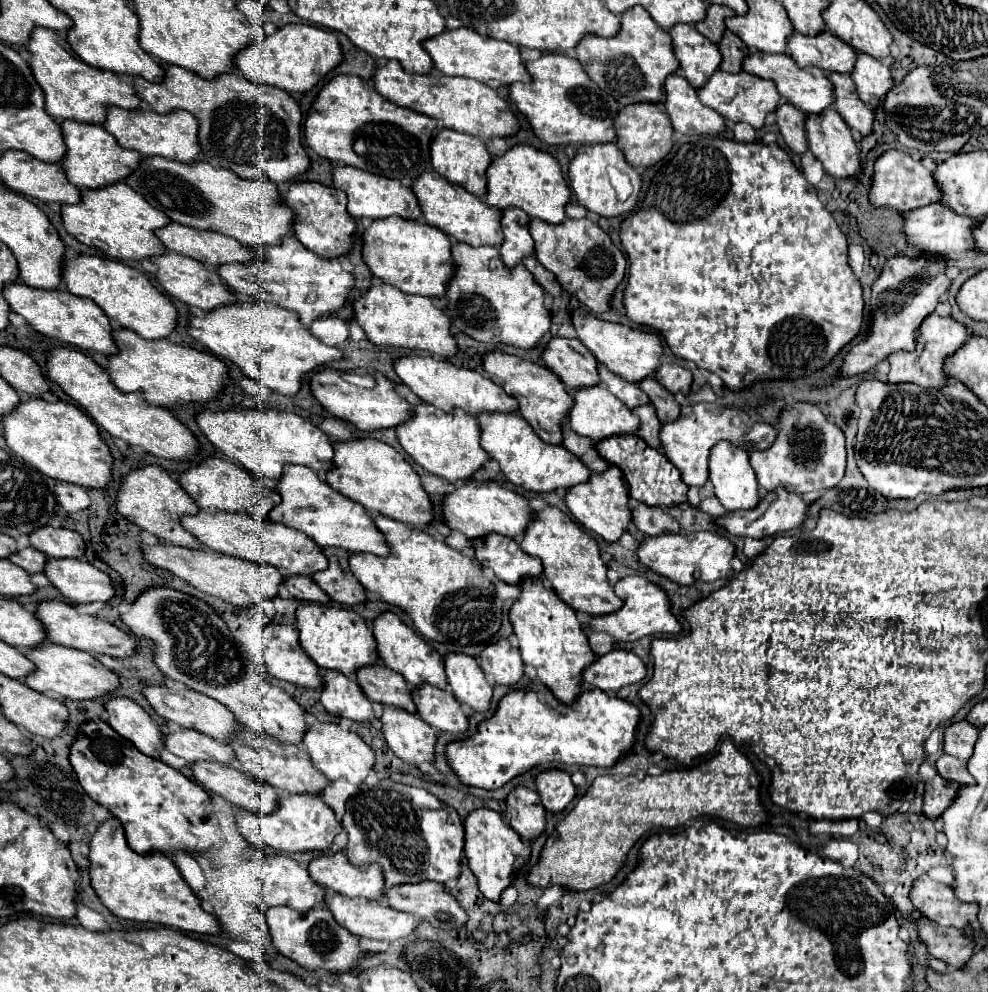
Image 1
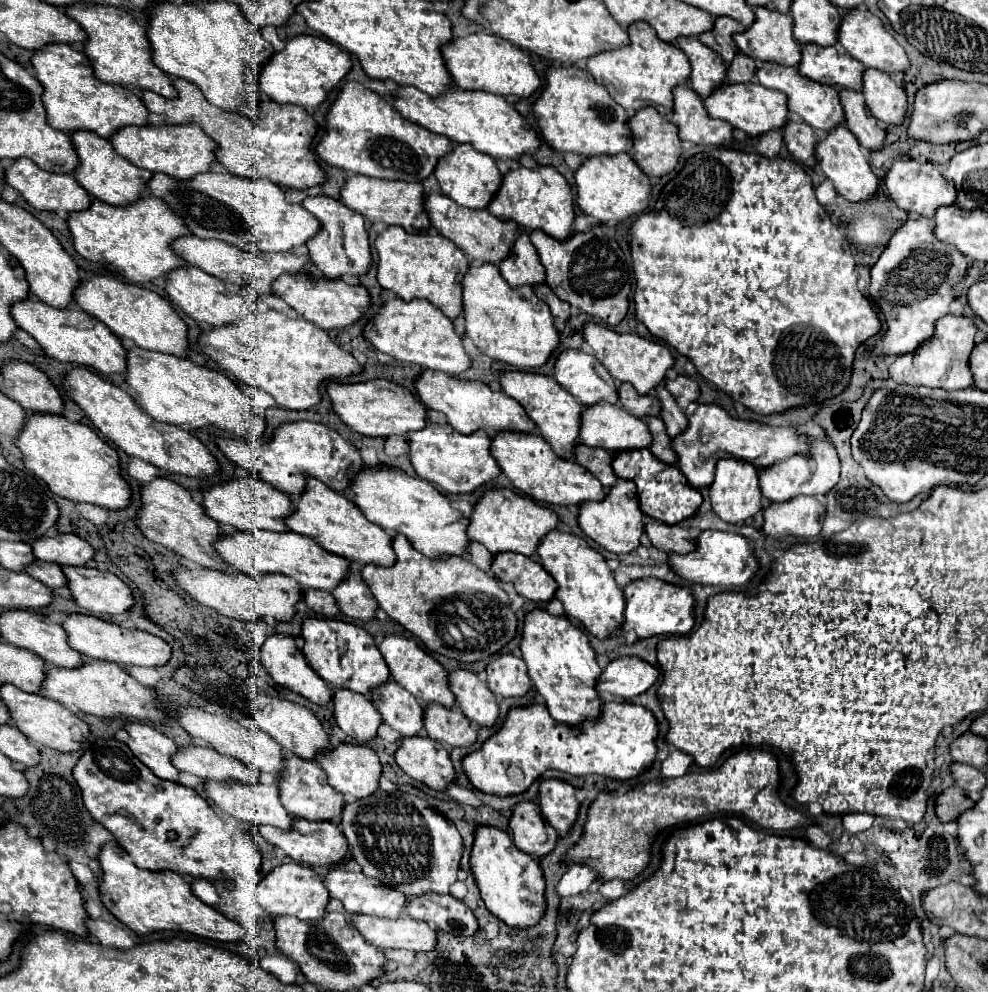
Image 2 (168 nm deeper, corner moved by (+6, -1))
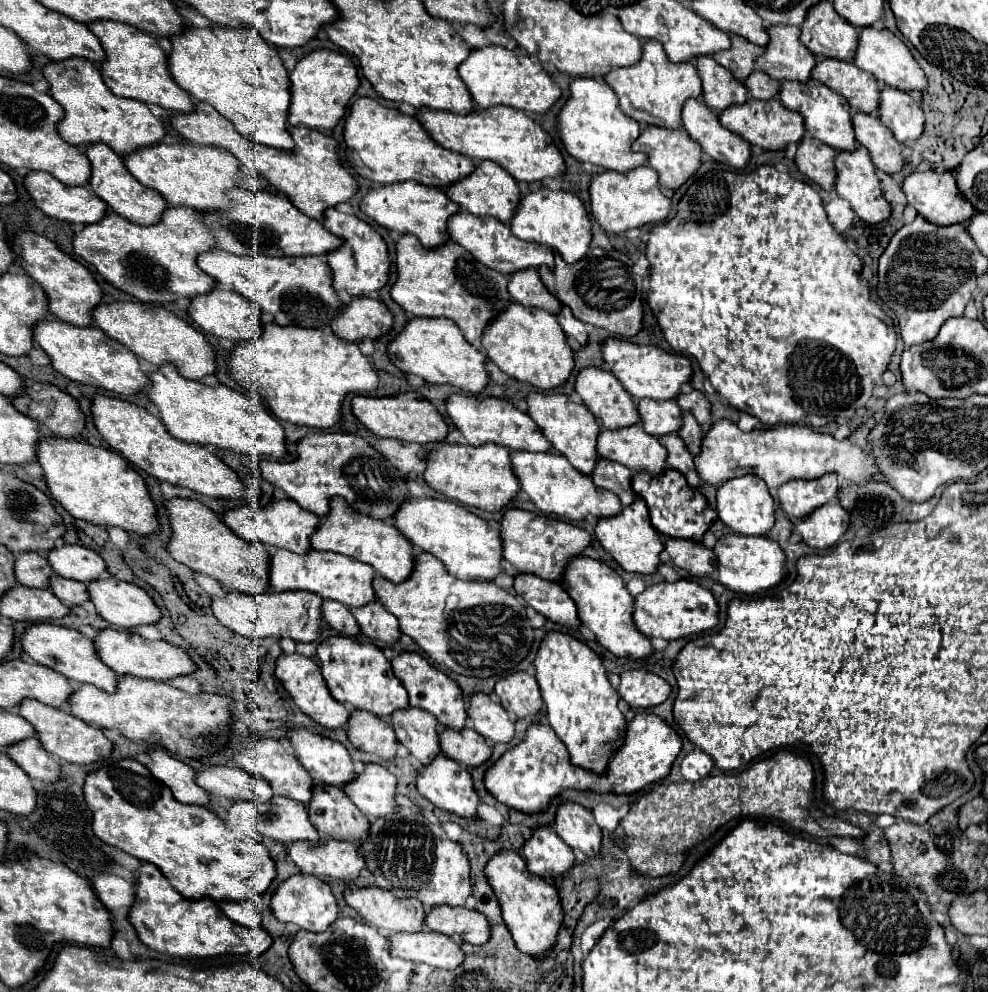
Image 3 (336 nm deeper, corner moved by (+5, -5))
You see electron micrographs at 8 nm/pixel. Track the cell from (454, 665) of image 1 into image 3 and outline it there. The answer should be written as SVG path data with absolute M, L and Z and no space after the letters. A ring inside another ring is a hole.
M473 694L469 698L467 714L473 728L493 744L509 744L515 736L515 724L501 704L487 694Z

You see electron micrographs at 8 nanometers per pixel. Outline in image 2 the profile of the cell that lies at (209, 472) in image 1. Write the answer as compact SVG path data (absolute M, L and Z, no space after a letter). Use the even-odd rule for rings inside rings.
M232 478L228 482L212 484L202 490L202 508L206 514L220 522L230 524L236 530L272 530L284 532L288 530L282 522L292 512L292 500L288 494L272 488L264 480L248 480L248 478Z

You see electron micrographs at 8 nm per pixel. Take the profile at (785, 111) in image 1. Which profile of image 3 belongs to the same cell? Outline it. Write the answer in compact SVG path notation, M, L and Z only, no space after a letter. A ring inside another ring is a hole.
M803 138L797 156L795 156L797 168L811 178L815 184L819 184L823 190L833 190L835 184L835 150L827 148L827 144L819 144L819 140Z

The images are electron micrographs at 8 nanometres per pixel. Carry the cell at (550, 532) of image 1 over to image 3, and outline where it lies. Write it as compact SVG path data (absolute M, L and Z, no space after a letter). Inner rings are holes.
M577 556L575 560L571 560L571 564L567 564L565 590L575 600L581 622L595 632L599 644L611 654L635 660L643 660L653 654L651 640L645 634L641 634L633 622L633 596L625 590L621 576L607 564L591 560L587 556Z

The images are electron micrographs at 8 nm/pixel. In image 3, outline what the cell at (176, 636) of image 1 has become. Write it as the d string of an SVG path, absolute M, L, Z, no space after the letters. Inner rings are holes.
M305 728L289 730L287 738L297 750L299 762L317 784L345 786L355 780L357 772L347 748L335 740L311 734Z

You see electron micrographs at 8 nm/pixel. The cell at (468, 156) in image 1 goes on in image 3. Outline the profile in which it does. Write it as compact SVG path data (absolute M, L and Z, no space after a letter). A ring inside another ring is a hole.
M489 160L481 162L473 174L455 182L455 186L451 184L447 188L447 196L451 200L455 200L459 206L463 206L463 210L467 210L475 216L493 216L501 222L509 222L521 202L521 192L517 188L515 178L511 178L509 172L503 170L499 164L489 162Z

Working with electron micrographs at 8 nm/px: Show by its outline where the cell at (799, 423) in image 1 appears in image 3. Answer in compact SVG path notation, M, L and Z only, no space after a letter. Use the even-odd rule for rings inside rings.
M823 476L819 480L791 480L779 488L779 502L791 520L809 516L819 506L833 500L839 492L837 476Z

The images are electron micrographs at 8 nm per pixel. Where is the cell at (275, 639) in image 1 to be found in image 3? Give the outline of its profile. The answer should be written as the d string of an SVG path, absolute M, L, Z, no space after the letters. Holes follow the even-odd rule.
M281 654L277 660L277 670L275 676L281 680L281 684L285 686L285 690L291 694L293 702L297 704L297 708L307 714L309 718L313 718L317 724L329 728L329 730L337 730L343 728L349 722L349 708L345 704L339 704L325 686L325 680L321 676L321 668L305 656L299 654Z

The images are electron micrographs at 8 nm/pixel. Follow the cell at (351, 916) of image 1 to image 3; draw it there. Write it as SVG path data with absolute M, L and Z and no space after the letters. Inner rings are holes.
M431 930L413 932L413 934L401 932L391 936L389 942L393 956L411 962L425 962L433 968L453 970L461 966L465 960L465 952L453 938Z

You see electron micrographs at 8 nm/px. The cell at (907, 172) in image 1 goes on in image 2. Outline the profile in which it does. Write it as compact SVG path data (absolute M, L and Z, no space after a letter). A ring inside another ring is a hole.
M896 160L884 176L884 186L888 196L894 200L894 204L900 210L906 212L918 212L920 216L926 218L934 218L934 212L938 206L948 206L954 202L956 196L956 188L954 184L950 184L936 168L932 168L930 164L920 164L916 160Z

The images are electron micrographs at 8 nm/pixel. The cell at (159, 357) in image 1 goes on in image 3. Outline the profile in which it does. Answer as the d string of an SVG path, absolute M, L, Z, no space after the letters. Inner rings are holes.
M173 364L161 366L149 378L149 400L159 408L161 420L173 438L191 444L211 444L215 448L225 448L249 456L287 456L285 434L281 424L257 398L245 396L227 386L211 388L203 382L187 380L177 372Z

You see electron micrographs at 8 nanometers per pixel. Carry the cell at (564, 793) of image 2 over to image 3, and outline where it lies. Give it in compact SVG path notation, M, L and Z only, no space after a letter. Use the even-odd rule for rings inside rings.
M563 802L555 816L555 830L571 848L581 850L589 858L599 856L601 828L587 808L573 802Z

